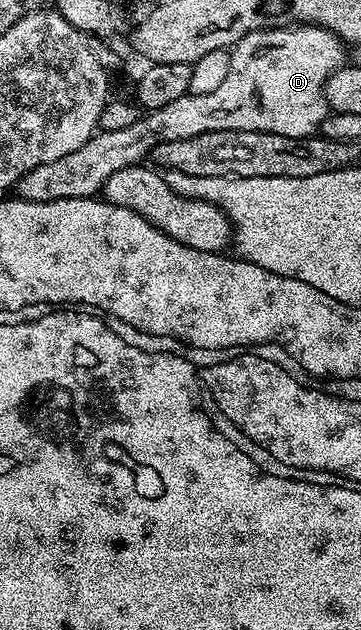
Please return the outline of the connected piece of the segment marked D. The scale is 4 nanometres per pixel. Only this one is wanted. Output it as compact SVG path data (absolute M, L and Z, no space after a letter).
M297 24L294 26L280 26L278 28L259 28L256 32L245 34L245 38L241 38L230 49L231 61L229 62L229 75L223 79L221 86L217 86L217 90L212 90L209 94L193 94L188 92L186 96L168 102L166 106L154 109L150 113L151 120L142 118L133 126L128 126L123 130L98 131L94 136L89 138L89 142L85 142L85 146L81 146L81 150L73 150L73 154L65 154L65 158L57 158L57 162L45 162L45 166L37 166L37 170L31 170L29 174L25 174L19 179L17 185L18 199L28 200L29 202L53 202L61 198L85 198L86 196L98 197L102 193L105 182L109 182L109 178L113 178L113 174L117 174L117 170L125 170L134 164L143 164L151 155L151 149L155 147L159 141L173 142L177 138L193 138L197 134L209 134L217 130L253 130L254 132L268 132L269 134L285 134L285 138L305 138L306 136L316 135L322 129L325 118L329 115L327 107L327 80L339 68L345 64L345 44L339 37L335 36L325 28L319 28L316 24Z

